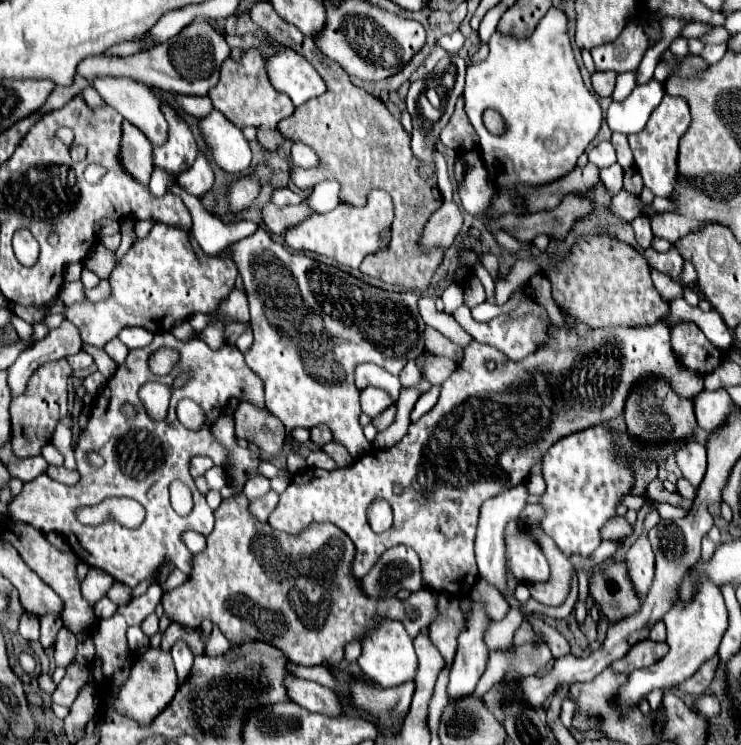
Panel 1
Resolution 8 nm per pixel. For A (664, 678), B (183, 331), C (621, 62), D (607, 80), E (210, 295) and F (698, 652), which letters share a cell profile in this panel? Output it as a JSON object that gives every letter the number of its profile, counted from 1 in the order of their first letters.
{"A":1,"B":2,"C":3,"D":4,"E":5,"F":1}

